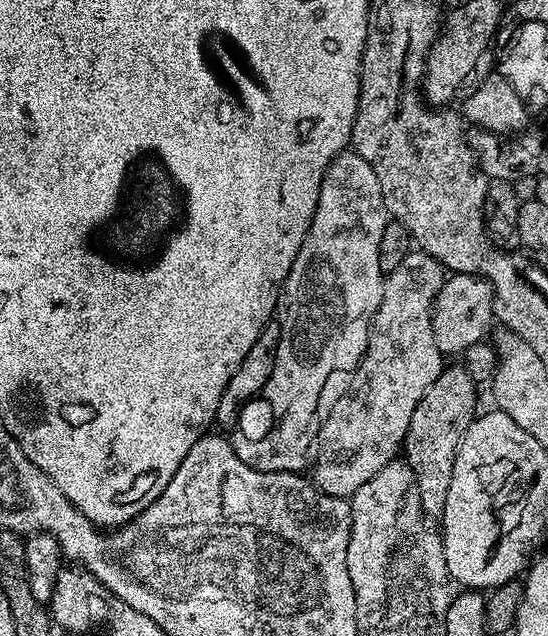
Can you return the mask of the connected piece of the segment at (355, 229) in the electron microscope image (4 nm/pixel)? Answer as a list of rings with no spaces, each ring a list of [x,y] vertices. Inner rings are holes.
[[[340,152],[325,171],[313,221],[303,238],[303,246],[299,246],[299,254],[295,254],[295,262],[291,262],[291,270],[277,299],[275,320],[279,326],[279,346],[275,350],[275,366],[271,370],[271,378],[267,378],[263,393],[263,400],[266,400],[269,412],[273,415],[273,425],[270,428],[245,428],[242,432],[234,431],[234,436],[231,436],[237,457],[247,462],[247,466],[260,472],[301,474],[306,471],[307,457],[315,444],[317,403],[321,400],[325,383],[336,372],[352,373],[365,356],[369,326],[383,298],[379,241],[382,240],[383,230],[390,219],[383,194],[379,190],[379,178],[375,178],[375,170],[371,170],[371,166],[367,166],[365,159],[356,152]]]

